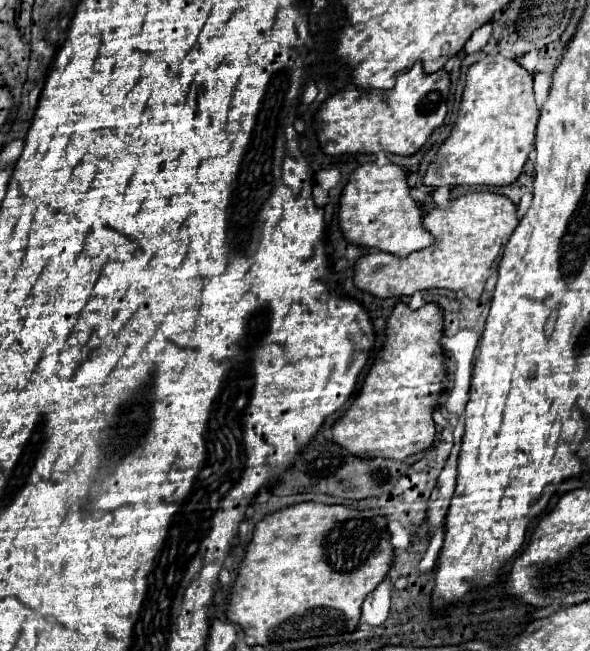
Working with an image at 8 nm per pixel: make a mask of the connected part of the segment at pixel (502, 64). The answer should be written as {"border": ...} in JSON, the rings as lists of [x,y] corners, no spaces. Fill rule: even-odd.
{"border":[[[498,54],[498,56],[486,56],[474,62],[466,74],[466,88],[462,92],[462,102],[460,102],[456,124],[450,136],[440,146],[436,158],[428,166],[422,178],[424,186],[432,186],[432,188],[450,186],[452,188],[452,186],[508,186],[512,184],[520,176],[522,166],[526,164],[528,154],[534,146],[536,122],[538,122],[538,108],[534,102],[532,76],[516,60],[508,60]]]}

